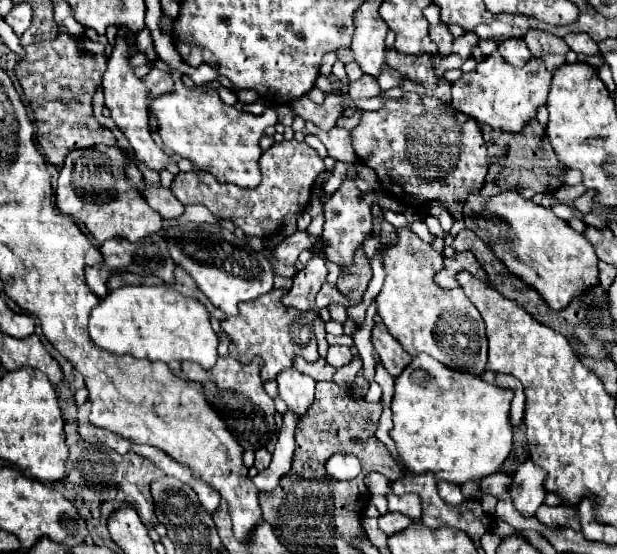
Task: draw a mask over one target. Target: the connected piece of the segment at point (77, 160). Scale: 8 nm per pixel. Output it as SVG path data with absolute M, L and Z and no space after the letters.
M107 146L71 152L59 172L55 198L59 212L83 222L99 244L111 238L127 238L129 242L137 242L159 232L163 224L163 218L145 200L141 200L133 188L129 188L129 180L125 180L123 150L121 156L117 156L107 150Z

